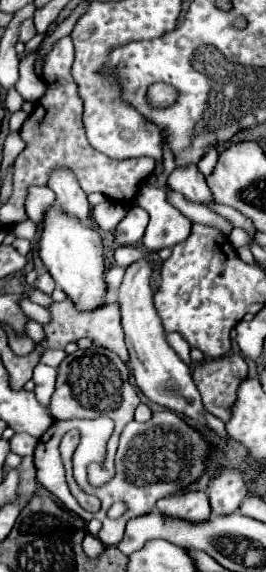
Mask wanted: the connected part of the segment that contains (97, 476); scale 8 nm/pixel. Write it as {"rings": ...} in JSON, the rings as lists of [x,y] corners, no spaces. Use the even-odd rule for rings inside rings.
{"rings":[[[103,460],[97,468],[89,468],[89,482],[95,484],[95,486],[101,486],[109,478],[113,478],[113,474],[115,474],[113,460]]]}

